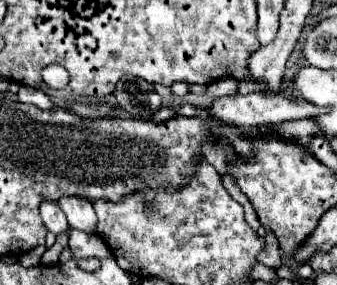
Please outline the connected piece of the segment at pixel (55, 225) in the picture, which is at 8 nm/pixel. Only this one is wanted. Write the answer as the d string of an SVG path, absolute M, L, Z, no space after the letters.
M42 199L42 203L40 203L40 217L42 217L46 229L52 231L54 235L68 229L68 223L66 223L66 217L64 217L62 209L48 199Z

